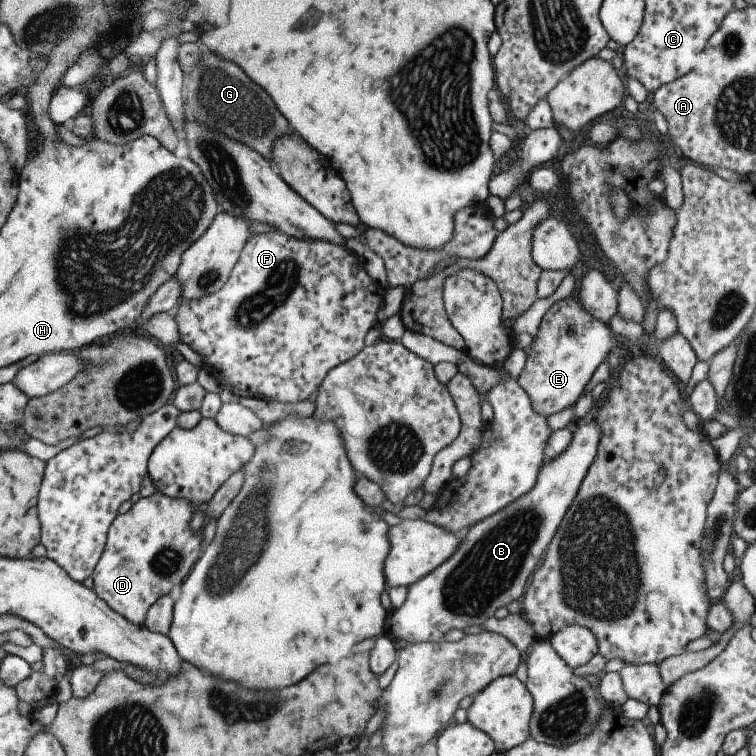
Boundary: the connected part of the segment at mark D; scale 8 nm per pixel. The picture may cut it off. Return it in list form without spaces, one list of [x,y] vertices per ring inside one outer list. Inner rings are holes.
[[[156,491],[140,497],[123,514],[115,515],[106,532],[106,540],[97,564],[92,570],[92,591],[113,612],[137,626],[144,624],[148,608],[160,597],[169,593],[173,586],[181,584],[198,560],[201,553],[202,528],[192,533],[189,523],[193,510],[187,500],[167,497]]]

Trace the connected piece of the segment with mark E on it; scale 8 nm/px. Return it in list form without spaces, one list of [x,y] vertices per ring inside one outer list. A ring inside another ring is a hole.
[[[573,292],[547,308],[529,346],[516,381],[527,395],[533,412],[547,417],[574,404],[595,368],[607,358],[608,352],[620,349],[621,342],[615,338],[607,322],[595,320],[581,308],[577,293]]]

